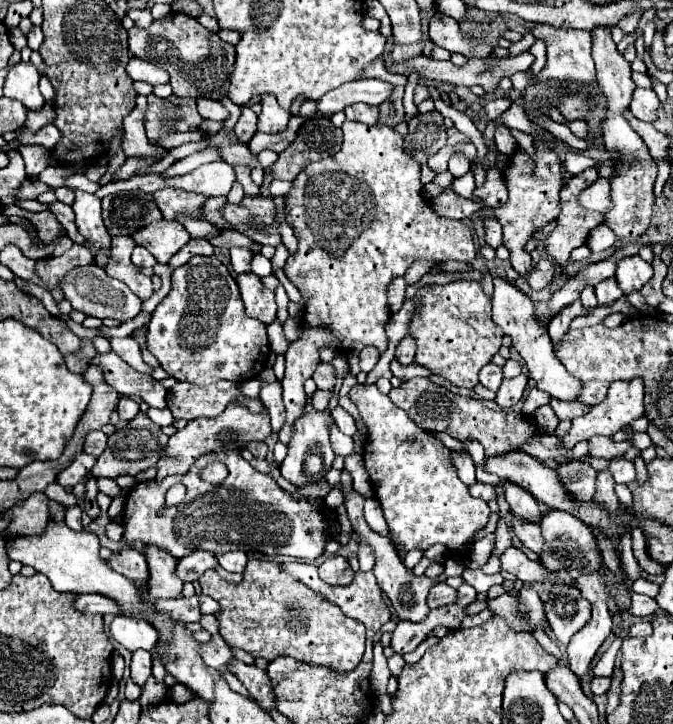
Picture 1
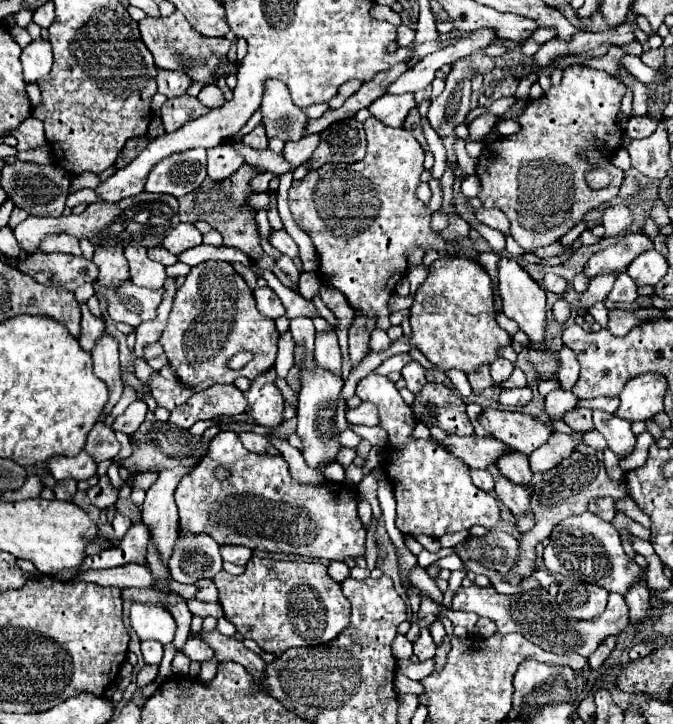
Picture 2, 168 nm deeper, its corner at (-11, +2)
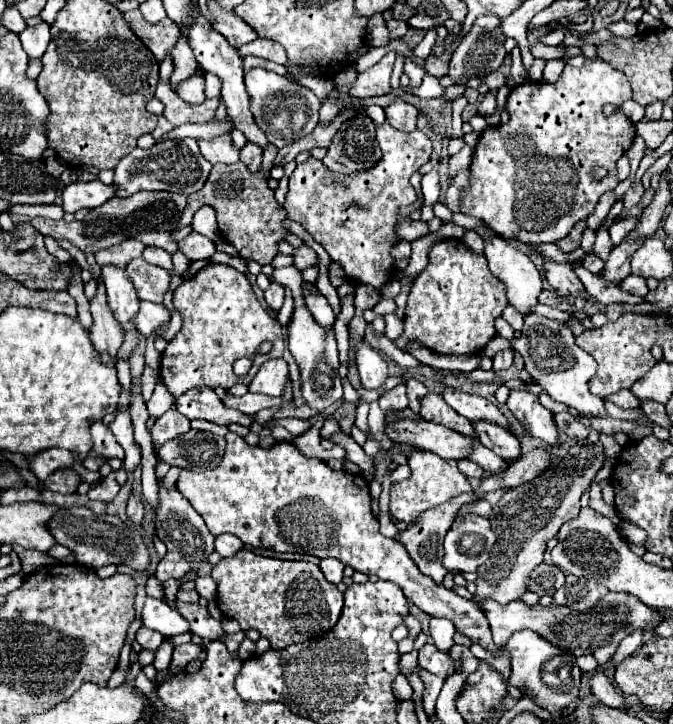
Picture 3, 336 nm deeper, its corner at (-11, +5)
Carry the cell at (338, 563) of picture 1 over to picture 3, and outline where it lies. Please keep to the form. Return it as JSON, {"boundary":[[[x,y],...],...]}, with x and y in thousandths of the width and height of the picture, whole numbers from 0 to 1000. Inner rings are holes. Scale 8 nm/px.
{"boundary":[[[481,771],[481,773],[475,776],[475,787],[481,790],[484,801],[493,804],[493,807],[508,804],[508,798],[511,798],[511,793],[508,793],[511,782],[508,782],[505,773],[499,773],[499,771]]]}

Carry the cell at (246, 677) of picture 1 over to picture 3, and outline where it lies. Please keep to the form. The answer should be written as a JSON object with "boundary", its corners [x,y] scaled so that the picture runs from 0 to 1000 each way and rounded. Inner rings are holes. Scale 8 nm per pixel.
{"boundary":[[[262,831],[262,843],[282,859],[282,873],[297,878],[300,884],[327,884],[330,878],[336,878],[336,873],[330,870],[330,862],[324,856],[318,856],[306,845],[306,840],[300,840],[294,834]]]}

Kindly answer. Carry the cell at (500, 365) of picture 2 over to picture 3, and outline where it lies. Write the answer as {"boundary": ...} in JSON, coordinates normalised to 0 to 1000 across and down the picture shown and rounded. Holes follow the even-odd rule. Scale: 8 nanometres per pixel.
{"boundary":[[[752,483],[752,486],[740,486],[734,492],[734,511],[743,514],[743,511],[755,511],[761,506],[761,492],[764,486],[761,483]]]}

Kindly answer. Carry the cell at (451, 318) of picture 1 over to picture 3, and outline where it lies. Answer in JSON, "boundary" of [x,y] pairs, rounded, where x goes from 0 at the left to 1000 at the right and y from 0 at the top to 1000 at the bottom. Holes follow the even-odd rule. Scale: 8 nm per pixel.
{"boundary":[[[657,331],[642,340],[636,351],[636,367],[618,381],[606,420],[603,420],[603,436],[600,436],[600,459],[585,470],[585,475],[594,483],[603,483],[606,475],[621,472],[630,481],[648,486],[648,489],[678,489],[678,492],[695,492],[695,489],[713,489],[719,478],[737,464],[734,442],[746,434],[755,414],[749,412],[749,395],[743,395],[740,384],[731,381],[725,373],[725,362],[719,351],[707,351],[698,343],[689,340],[686,331]]]}

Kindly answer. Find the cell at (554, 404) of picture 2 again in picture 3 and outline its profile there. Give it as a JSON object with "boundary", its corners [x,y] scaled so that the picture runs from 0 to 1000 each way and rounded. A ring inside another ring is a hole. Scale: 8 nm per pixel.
{"boundary":[[[785,434],[773,467],[761,470],[761,481],[776,489],[782,500],[782,514],[817,544],[820,552],[850,561],[865,572],[903,577],[897,552],[874,539],[874,525],[886,517],[886,497],[853,472],[853,461],[838,445],[814,442],[799,434]]]}

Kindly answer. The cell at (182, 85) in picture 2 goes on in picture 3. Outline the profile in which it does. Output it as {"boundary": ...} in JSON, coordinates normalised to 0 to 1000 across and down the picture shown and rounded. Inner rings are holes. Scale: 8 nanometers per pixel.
{"boundary":[[[288,102],[276,110],[270,110],[264,119],[262,119],[262,130],[273,138],[273,141],[282,141],[282,144],[297,144],[306,138],[303,133],[303,105],[300,102]]]}

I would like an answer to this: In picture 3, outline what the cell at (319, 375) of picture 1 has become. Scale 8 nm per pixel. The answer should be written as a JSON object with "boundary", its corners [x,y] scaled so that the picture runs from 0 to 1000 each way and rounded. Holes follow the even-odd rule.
{"boundary":[[[473,403],[458,406],[458,409],[455,409],[455,423],[458,423],[458,428],[464,431],[467,442],[470,442],[481,456],[493,456],[493,453],[496,453],[499,436],[496,436],[490,420],[484,417],[484,412],[481,412],[478,406],[473,406]]]}

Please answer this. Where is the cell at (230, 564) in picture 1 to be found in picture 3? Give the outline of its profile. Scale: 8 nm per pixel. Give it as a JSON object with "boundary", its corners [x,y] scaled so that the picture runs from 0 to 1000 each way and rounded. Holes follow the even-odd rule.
{"boundary":[[[327,738],[324,743],[321,743],[321,762],[327,765],[327,768],[333,768],[333,771],[339,771],[339,768],[348,768],[354,760],[360,760],[363,757],[363,751],[351,743],[351,740],[342,740],[342,738]]]}

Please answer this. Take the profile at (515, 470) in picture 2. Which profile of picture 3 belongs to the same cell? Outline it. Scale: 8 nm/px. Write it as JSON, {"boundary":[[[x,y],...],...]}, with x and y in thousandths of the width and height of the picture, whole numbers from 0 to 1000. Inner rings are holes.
{"boundary":[[[704,583],[704,594],[716,613],[743,633],[749,633],[752,638],[764,638],[773,630],[773,610],[761,597],[722,583]]]}

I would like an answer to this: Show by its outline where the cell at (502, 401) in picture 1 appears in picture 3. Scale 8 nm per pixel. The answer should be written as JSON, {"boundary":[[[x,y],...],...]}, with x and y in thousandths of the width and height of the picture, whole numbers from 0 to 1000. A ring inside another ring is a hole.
{"boundary":[[[758,539],[758,547],[752,552],[752,561],[761,566],[761,572],[779,583],[788,602],[805,605],[814,613],[829,610],[829,594],[820,577],[820,569],[814,569],[793,544],[782,539]]]}

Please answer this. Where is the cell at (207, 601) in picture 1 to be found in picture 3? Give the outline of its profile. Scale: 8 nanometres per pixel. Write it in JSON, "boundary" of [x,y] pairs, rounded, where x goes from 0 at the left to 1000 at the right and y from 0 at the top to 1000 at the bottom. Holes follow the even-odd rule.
{"boundary":[[[306,796],[306,798],[291,798],[291,818],[300,823],[300,826],[306,826],[309,831],[315,831],[315,829],[321,829],[321,804],[312,798],[312,796]]]}

